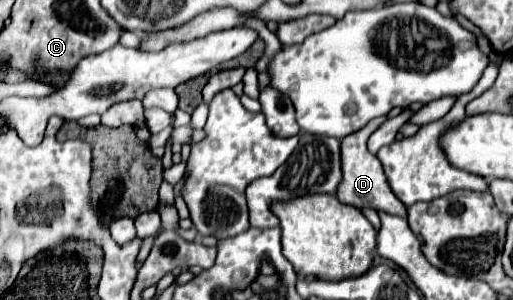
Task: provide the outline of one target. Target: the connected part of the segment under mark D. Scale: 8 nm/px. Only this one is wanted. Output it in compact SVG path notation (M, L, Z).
M380 116L376 120L370 120L364 128L360 128L360 132L354 132L352 136L344 136L340 140L340 156L342 156L342 180L338 184L338 198L344 204L352 204L356 208L360 206L370 206L374 210L384 210L396 216L404 218L404 204L400 204L400 200L396 200L396 196L392 196L392 190L388 188L388 180L384 176L384 168L380 168L380 162L376 160L374 154L368 152L366 142L370 138L370 134L384 122L386 118Z

